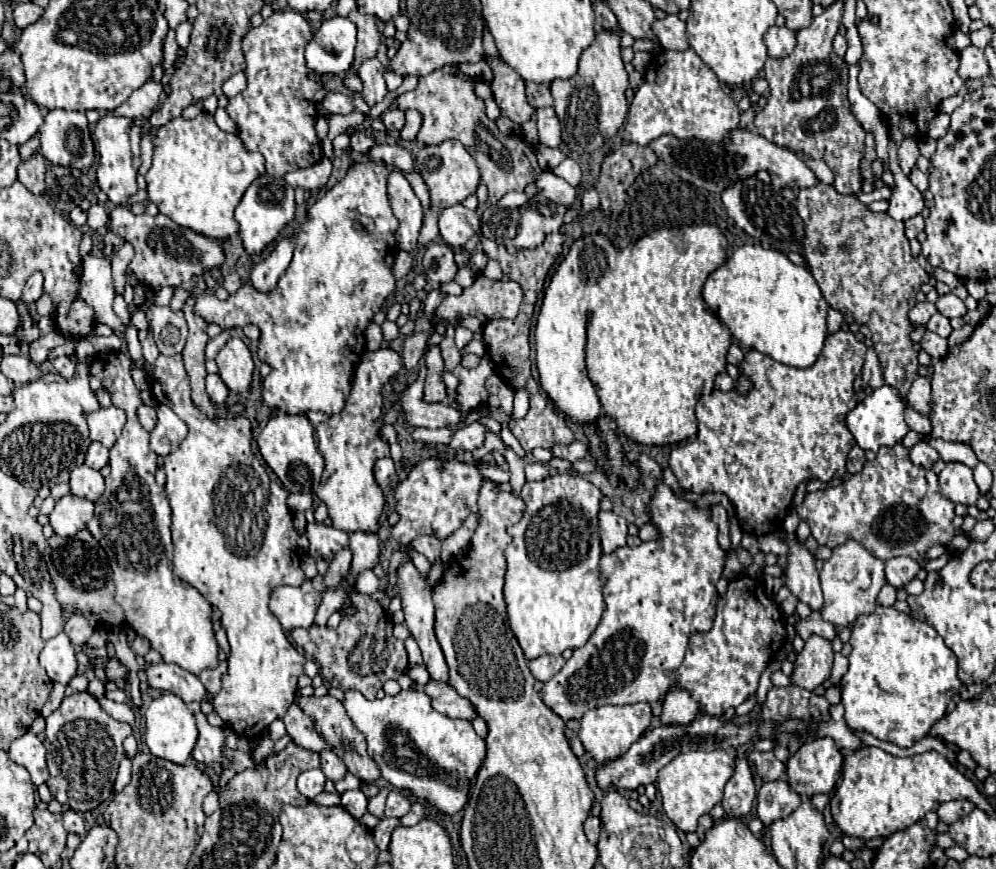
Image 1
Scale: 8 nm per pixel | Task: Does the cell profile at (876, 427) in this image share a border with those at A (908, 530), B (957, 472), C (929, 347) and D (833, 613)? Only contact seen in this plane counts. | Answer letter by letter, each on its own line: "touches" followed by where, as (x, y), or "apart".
A: touches (889, 445)
B: apart
C: apart
D: apart

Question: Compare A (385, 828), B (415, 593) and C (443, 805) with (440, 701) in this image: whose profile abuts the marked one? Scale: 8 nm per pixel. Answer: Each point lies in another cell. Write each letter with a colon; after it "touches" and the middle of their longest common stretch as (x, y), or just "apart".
A: apart
B: touches (438, 681)
C: touches (438, 711)

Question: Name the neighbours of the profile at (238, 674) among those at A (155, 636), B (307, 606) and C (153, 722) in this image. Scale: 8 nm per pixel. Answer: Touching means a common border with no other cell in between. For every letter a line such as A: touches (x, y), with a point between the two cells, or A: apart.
A: touches (173, 553)
B: touches (271, 610)
C: apart

